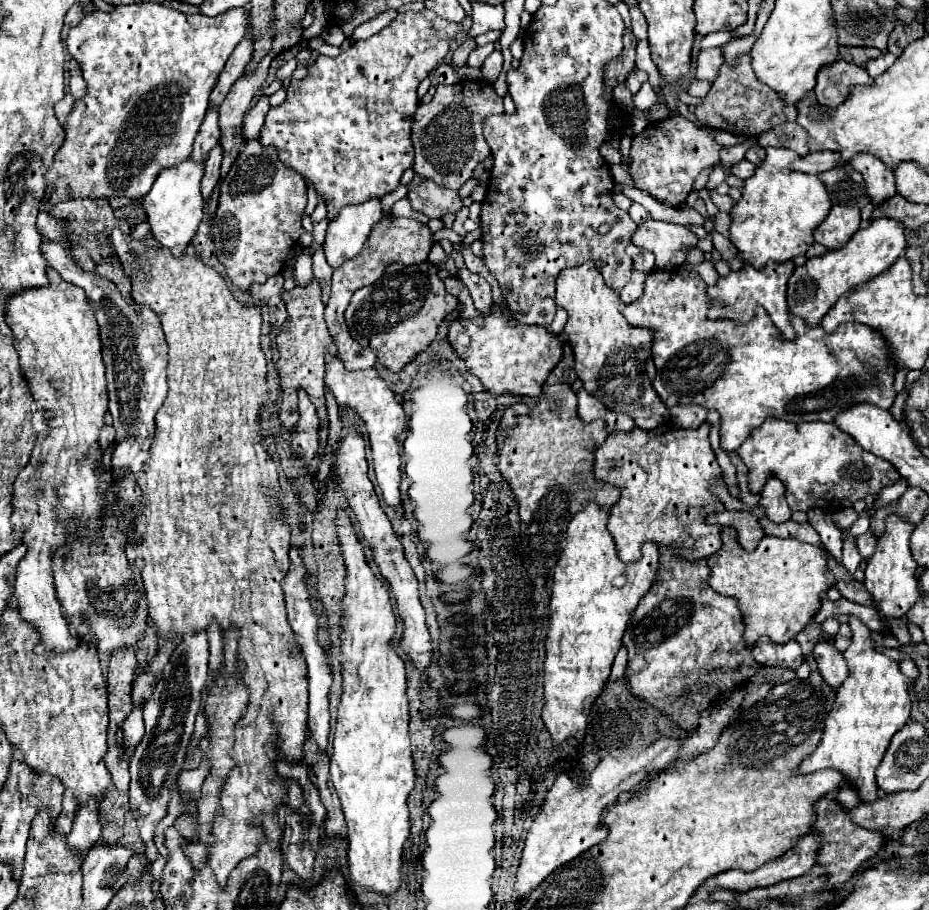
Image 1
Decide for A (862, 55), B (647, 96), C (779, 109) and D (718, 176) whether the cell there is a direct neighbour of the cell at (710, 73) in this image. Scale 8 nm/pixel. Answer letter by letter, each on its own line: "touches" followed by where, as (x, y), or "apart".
A: apart
B: apart
C: touches (718, 73)
D: apart

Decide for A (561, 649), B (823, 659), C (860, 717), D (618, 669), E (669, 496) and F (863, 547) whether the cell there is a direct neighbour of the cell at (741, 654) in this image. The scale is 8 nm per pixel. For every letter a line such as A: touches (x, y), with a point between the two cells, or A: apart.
A: touches (642, 596)
B: apart
C: apart
D: touches (627, 659)
E: touches (682, 557)
F: apart

